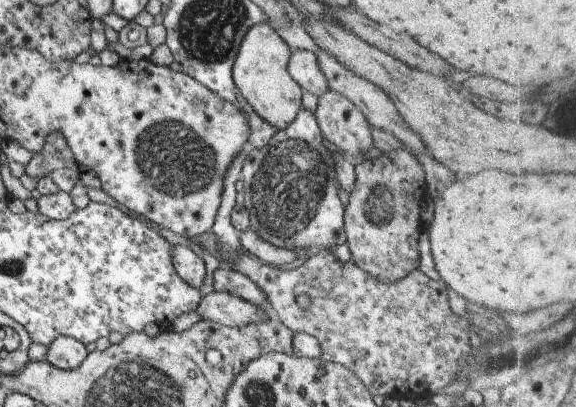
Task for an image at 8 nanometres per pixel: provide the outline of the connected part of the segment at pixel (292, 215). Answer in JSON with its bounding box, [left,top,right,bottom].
[240,107,344,253]

